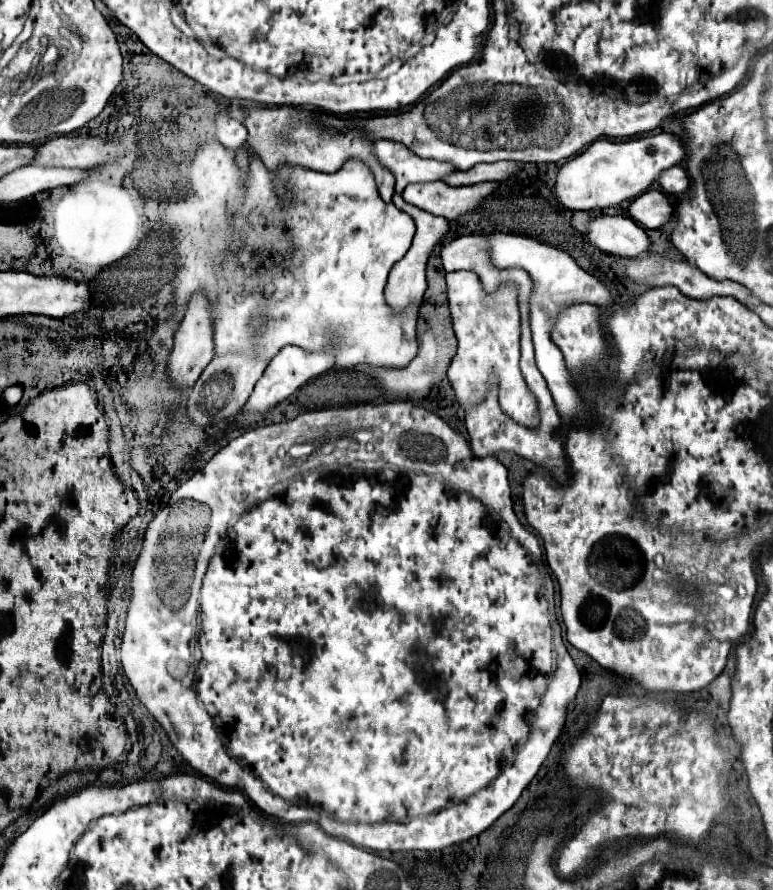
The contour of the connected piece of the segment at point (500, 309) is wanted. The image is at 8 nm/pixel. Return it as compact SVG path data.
M459 270L447 274L447 296L453 318L453 330L459 340L457 354L447 370L449 384L455 392L459 406L465 410L477 406L485 400L489 392L489 376L495 370L499 378L499 406L501 410L519 424L535 428L539 424L537 398L529 390L521 370L519 370L519 338L521 338L521 318L517 304L517 290L509 284L499 286L499 294L487 294L475 272Z

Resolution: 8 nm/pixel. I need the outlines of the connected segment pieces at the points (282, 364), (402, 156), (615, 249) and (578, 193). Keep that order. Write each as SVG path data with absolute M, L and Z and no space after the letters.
M285 346L265 368L263 376L255 384L255 392L249 396L243 410L253 412L253 414L263 414L271 410L273 406L277 406L279 402L287 400L305 382L309 382L311 378L317 378L329 368L333 368L333 352L307 352L307 350L301 350L299 346Z
M391 140L375 142L373 152L379 158L379 162L395 174L395 178L397 178L395 192L403 192L407 184L443 180L445 176L457 172L457 168L451 162L419 158L403 144L391 142Z
M599 216L589 222L587 238L603 252L635 258L651 250L647 232L625 216Z
M667 132L631 140L597 140L585 152L571 158L557 174L555 196L569 210L601 210L641 196L663 170L685 160L683 142Z

